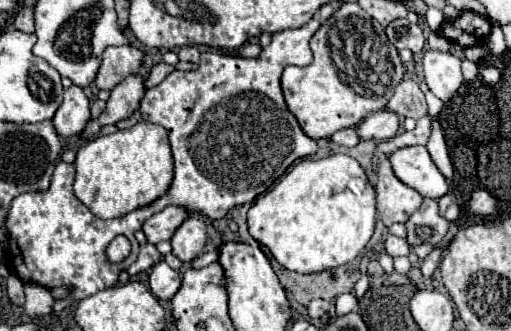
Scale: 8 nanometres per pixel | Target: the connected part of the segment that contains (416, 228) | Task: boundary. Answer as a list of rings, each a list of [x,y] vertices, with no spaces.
[[[424,199],[420,209],[416,209],[406,221],[406,241],[416,247],[422,243],[436,245],[448,231],[448,221],[438,215],[438,201]]]

